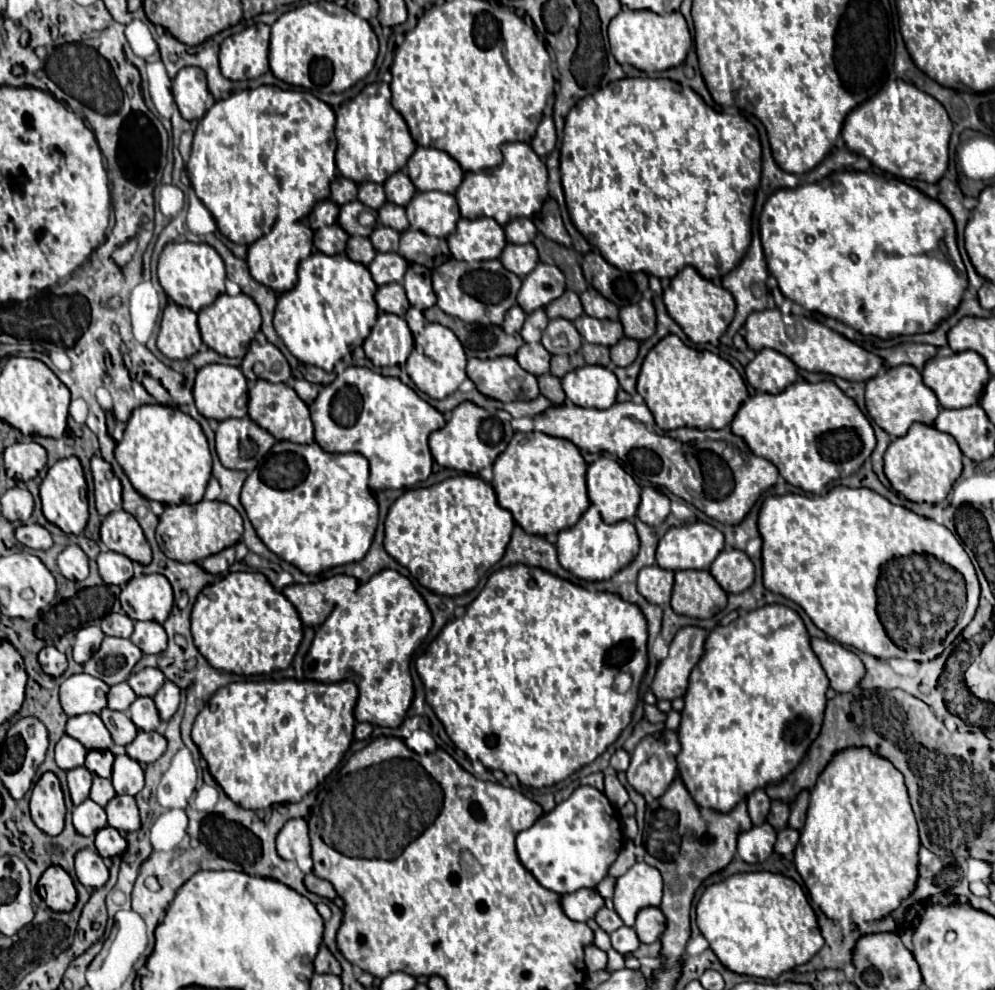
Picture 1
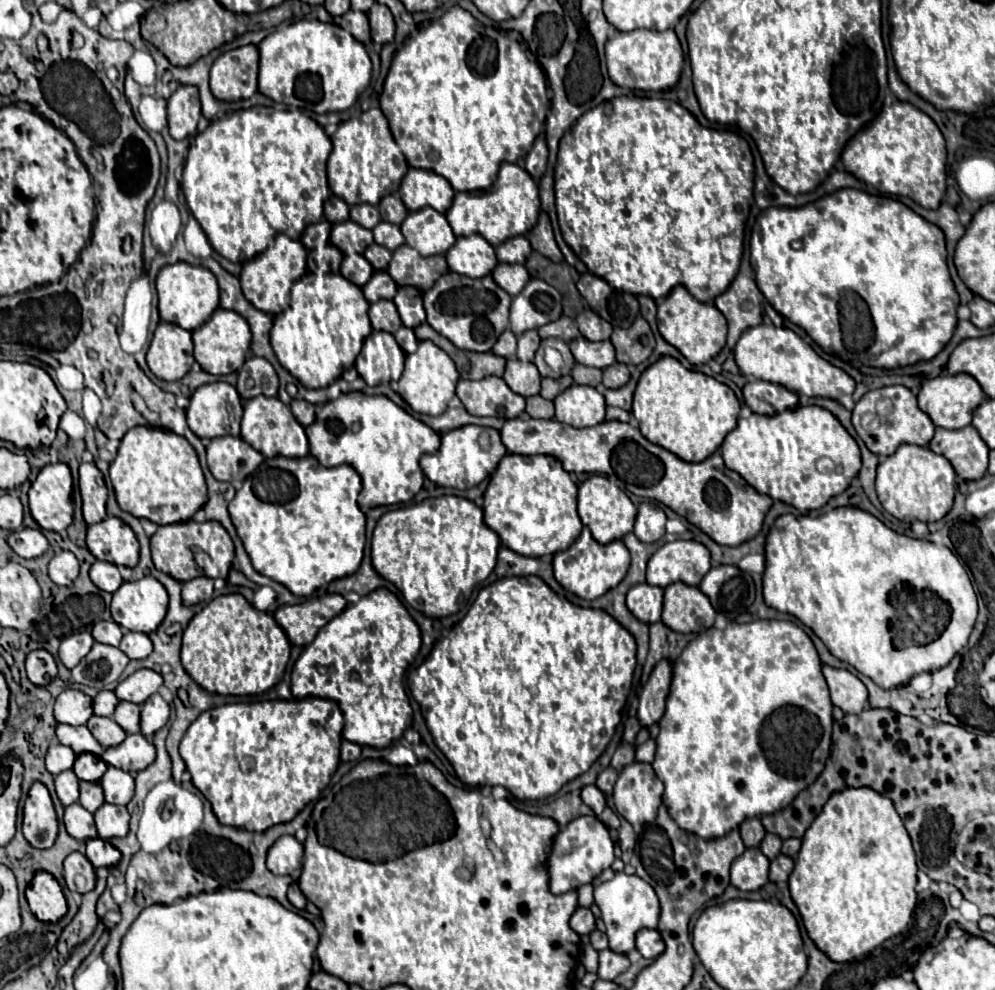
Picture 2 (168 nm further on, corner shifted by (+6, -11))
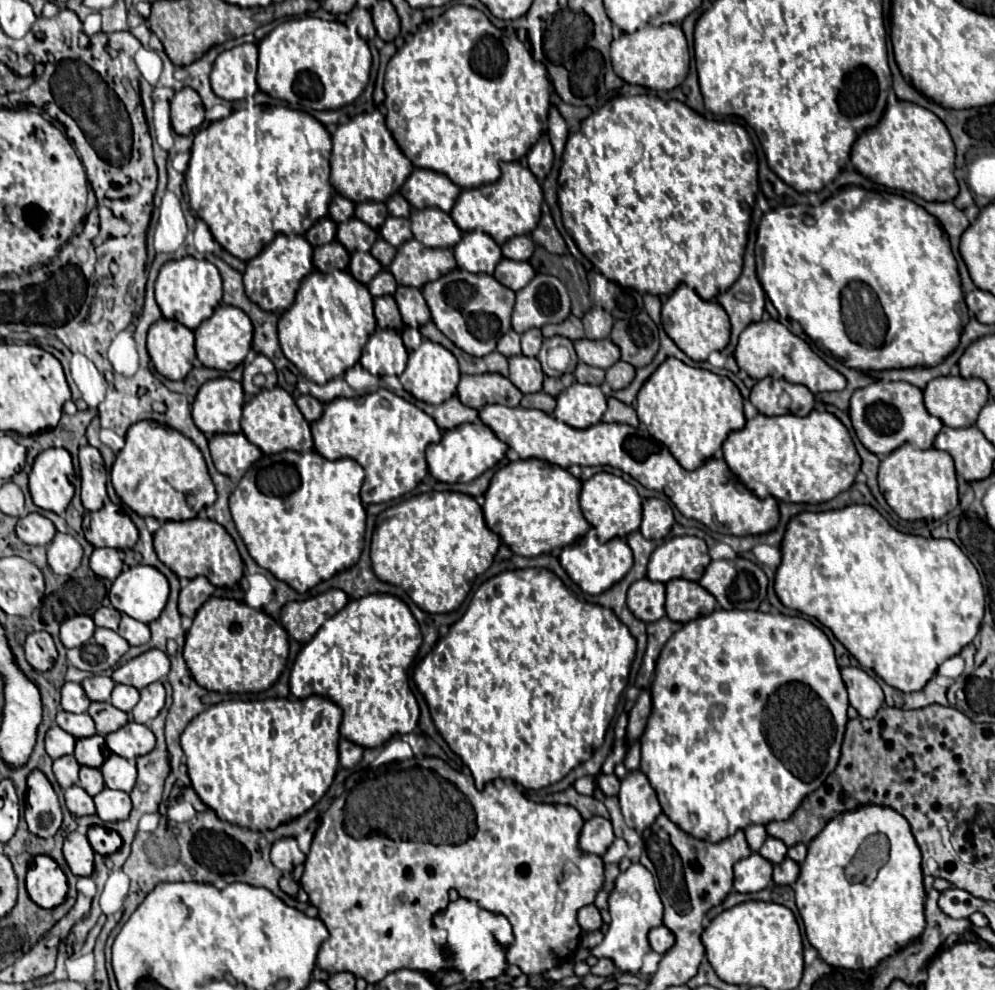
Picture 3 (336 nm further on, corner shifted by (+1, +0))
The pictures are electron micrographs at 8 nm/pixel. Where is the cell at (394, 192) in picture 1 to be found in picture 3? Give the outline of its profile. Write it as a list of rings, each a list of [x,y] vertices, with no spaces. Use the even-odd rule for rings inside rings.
[[[395,194],[387,200],[387,208],[389,208],[389,214],[397,216],[397,218],[409,218],[409,212],[411,212],[409,202],[399,194]]]

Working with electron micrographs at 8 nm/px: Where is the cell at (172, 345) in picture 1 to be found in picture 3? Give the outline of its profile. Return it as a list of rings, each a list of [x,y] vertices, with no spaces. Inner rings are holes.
[[[161,318],[147,332],[147,350],[161,376],[185,380],[195,362],[195,336],[183,324]]]

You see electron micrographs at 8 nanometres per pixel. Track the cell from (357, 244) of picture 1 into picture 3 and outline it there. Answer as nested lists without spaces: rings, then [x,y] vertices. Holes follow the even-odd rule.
[[[353,252],[349,272],[357,282],[367,286],[373,280],[373,276],[377,276],[377,272],[381,272],[381,264],[369,252]]]

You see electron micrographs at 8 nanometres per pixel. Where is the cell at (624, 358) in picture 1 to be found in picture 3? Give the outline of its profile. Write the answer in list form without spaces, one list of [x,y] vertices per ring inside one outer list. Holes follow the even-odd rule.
[[[619,360],[617,364],[613,364],[607,370],[607,384],[611,386],[611,390],[623,390],[625,386],[631,384],[635,376],[635,368],[623,360]]]

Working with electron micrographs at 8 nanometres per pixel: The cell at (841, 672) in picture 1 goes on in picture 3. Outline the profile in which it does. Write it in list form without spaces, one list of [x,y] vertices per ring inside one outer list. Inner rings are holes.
[[[843,668],[841,674],[849,692],[851,706],[859,712],[861,718],[873,718],[885,702],[883,690],[877,680],[861,668]]]

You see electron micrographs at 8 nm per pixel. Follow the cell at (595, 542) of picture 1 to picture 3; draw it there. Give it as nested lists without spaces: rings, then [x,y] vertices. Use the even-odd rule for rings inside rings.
[[[591,528],[585,536],[581,536],[575,544],[567,546],[559,554],[559,562],[563,570],[569,574],[569,578],[587,594],[601,594],[609,590],[613,584],[617,584],[633,566],[633,554],[625,540],[613,538],[611,542],[599,542],[595,536],[595,530]]]

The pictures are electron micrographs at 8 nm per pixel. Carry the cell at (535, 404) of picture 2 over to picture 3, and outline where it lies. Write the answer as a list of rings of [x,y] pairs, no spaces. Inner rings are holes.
[[[535,392],[535,394],[527,394],[521,400],[521,406],[523,408],[537,408],[537,410],[543,410],[545,414],[551,414],[555,410],[555,398],[551,398],[545,392]]]

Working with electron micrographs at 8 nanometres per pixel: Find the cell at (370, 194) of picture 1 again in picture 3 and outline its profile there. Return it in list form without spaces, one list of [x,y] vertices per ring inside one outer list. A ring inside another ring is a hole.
[[[361,202],[355,206],[355,216],[359,220],[365,220],[365,224],[369,224],[371,228],[381,228],[389,212],[383,202]]]

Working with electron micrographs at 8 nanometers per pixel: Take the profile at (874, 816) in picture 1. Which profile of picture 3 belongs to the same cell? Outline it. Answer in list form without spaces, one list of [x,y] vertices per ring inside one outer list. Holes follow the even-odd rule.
[[[869,804],[851,814],[835,816],[809,844],[799,880],[793,886],[807,940],[817,950],[819,958],[833,968],[869,972],[881,960],[893,956],[897,948],[913,944],[925,930],[921,861],[921,852],[907,820],[895,810]],[[877,832],[889,838],[889,862],[877,872],[871,884],[857,884],[861,892],[855,892],[855,884],[845,878],[845,866],[851,862],[861,842]]]

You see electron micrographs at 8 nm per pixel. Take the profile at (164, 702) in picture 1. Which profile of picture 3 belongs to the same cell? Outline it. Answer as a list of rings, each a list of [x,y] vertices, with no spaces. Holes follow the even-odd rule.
[[[153,682],[145,686],[139,694],[141,698],[133,708],[133,720],[139,724],[149,724],[165,706],[165,688],[161,682]]]

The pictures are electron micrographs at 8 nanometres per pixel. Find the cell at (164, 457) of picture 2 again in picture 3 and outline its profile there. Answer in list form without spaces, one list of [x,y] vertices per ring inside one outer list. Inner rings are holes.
[[[141,420],[125,434],[125,446],[111,468],[111,484],[117,496],[141,518],[153,516],[161,522],[191,520],[199,510],[217,500],[215,486],[199,448],[181,432]]]

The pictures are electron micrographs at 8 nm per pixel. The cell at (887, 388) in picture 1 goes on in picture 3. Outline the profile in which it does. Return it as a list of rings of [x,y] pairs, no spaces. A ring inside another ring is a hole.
[[[873,382],[855,390],[849,404],[849,416],[859,442],[875,456],[885,456],[905,442],[919,450],[927,450],[943,428],[943,422],[927,412],[923,392],[909,382]]]

